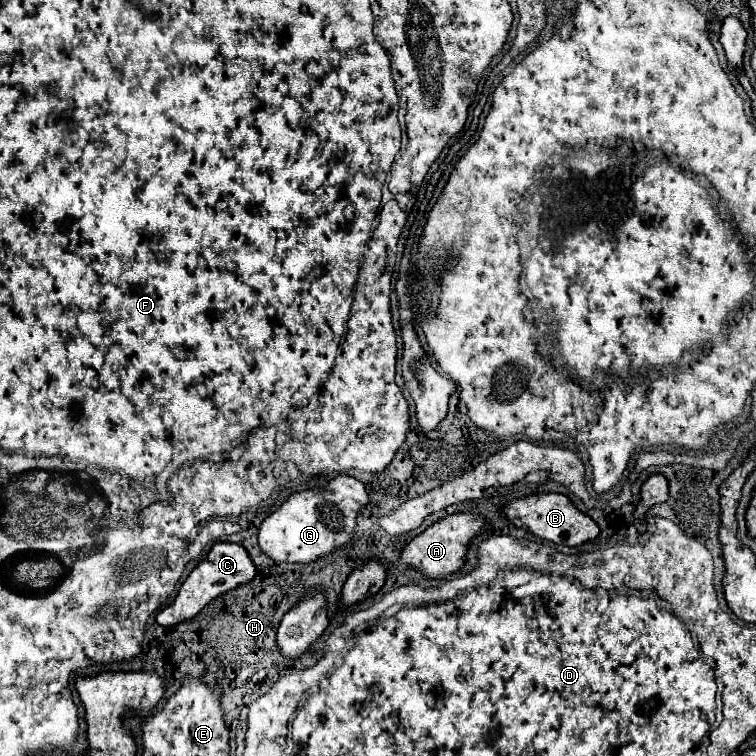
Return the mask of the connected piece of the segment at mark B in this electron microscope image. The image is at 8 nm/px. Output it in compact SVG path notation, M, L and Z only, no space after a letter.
M539 494L539 496L527 496L521 500L513 500L505 506L505 514L515 526L525 528L533 532L535 536L555 542L555 544L581 546L599 536L599 526L589 516L579 512L573 506L573 502L563 494Z

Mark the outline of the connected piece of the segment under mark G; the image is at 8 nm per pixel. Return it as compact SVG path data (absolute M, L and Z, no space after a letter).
M337 476L325 490L303 490L291 494L259 528L259 546L275 562L311 564L329 556L337 548L345 548L357 530L357 516L369 504L369 494L363 482L351 476Z

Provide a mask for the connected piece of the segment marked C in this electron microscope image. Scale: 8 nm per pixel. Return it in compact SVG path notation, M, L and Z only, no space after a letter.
M217 542L211 552L207 554L207 558L187 576L187 580L183 582L177 598L173 600L173 604L169 604L167 608L163 608L157 614L157 624L161 626L175 626L181 622L191 620L193 616L197 616L201 612L201 608L205 608L211 600L223 596L225 592L241 586L241 584L249 584L253 578L257 576L257 568L251 562L247 550L239 544L229 544L229 542Z

